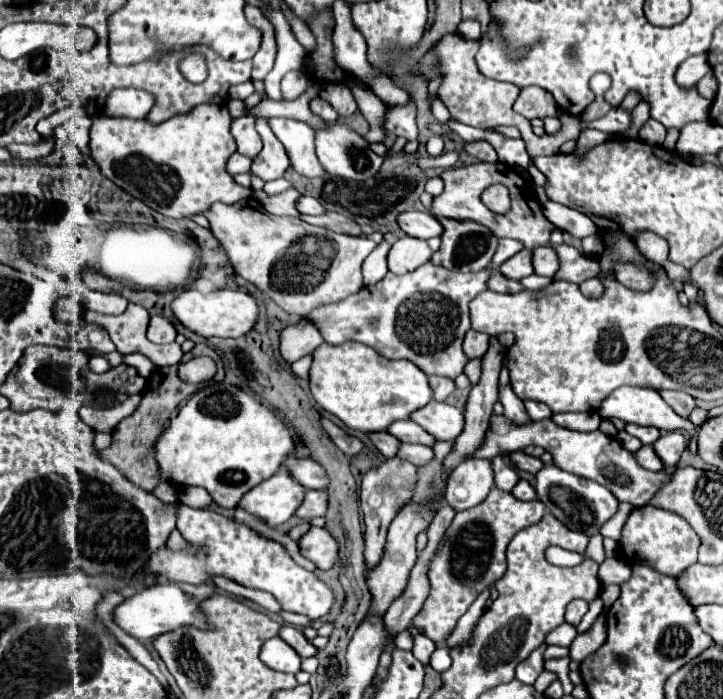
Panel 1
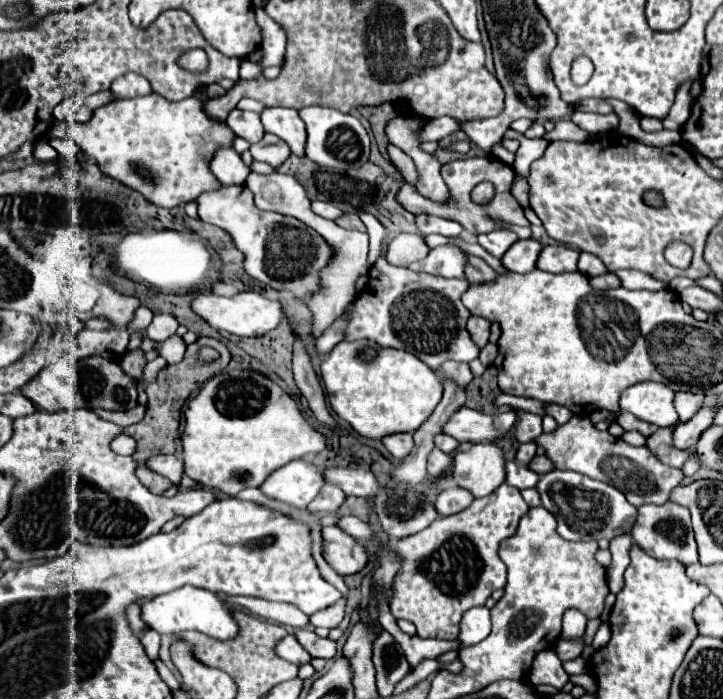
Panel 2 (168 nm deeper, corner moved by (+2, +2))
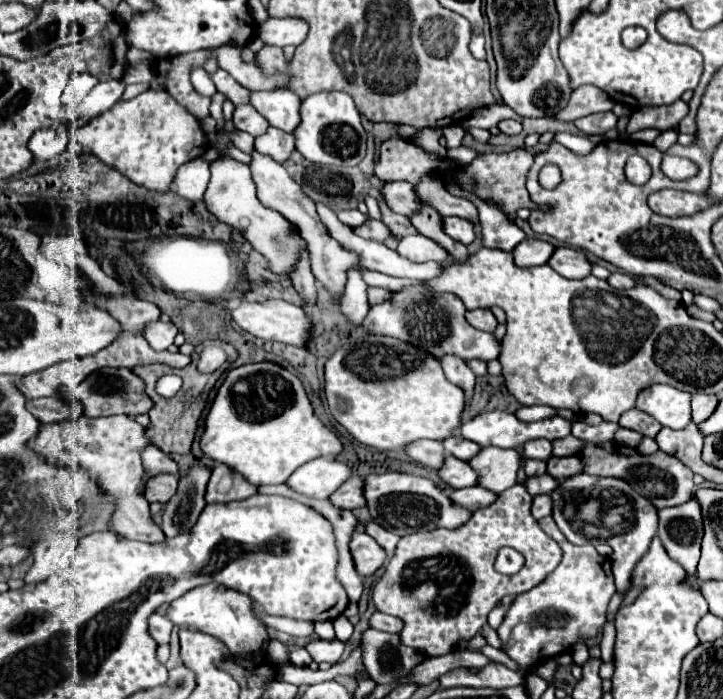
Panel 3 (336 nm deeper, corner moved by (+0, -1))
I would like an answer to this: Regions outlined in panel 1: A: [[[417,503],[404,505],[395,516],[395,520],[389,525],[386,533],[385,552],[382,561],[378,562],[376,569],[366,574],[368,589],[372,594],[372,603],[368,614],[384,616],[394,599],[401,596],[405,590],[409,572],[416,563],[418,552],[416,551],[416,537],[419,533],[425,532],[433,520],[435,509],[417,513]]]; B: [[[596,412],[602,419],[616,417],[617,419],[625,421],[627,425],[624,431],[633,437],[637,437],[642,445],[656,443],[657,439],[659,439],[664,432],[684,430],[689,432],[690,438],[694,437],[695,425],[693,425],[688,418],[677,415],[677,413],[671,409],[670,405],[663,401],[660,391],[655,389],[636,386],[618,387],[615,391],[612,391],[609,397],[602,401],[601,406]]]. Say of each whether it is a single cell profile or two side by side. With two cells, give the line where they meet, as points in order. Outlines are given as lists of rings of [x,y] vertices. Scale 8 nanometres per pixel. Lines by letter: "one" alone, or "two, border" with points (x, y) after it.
A: one
B: two, border (627, 424), (633, 422), (641, 425), (655, 426), (663, 432)

